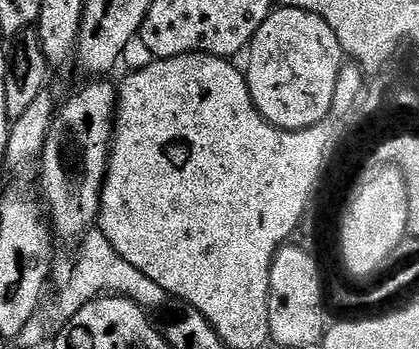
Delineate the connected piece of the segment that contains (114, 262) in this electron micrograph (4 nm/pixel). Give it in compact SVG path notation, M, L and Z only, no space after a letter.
M100 227L90 228L84 236L80 237L77 246L77 261L74 262L73 269L70 270L69 277L65 280L65 285L57 292L57 316L61 322L69 321L87 301L96 300L102 294L128 296L130 300L134 300L146 310L166 307L165 288L148 277L143 270L125 260L119 250L102 234Z

